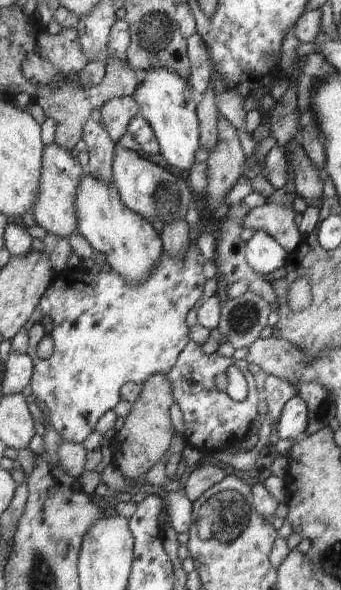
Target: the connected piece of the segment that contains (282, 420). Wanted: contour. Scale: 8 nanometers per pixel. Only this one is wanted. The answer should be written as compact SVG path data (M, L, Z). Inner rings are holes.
M295 395L286 402L278 420L278 435L282 439L300 437L308 425L308 410L306 402Z

